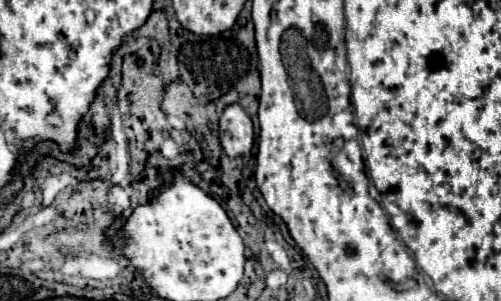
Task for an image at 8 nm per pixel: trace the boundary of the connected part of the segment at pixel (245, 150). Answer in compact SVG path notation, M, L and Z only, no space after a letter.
M241 105L225 107L218 123L218 131L221 147L231 159L251 153L255 139L253 123Z

